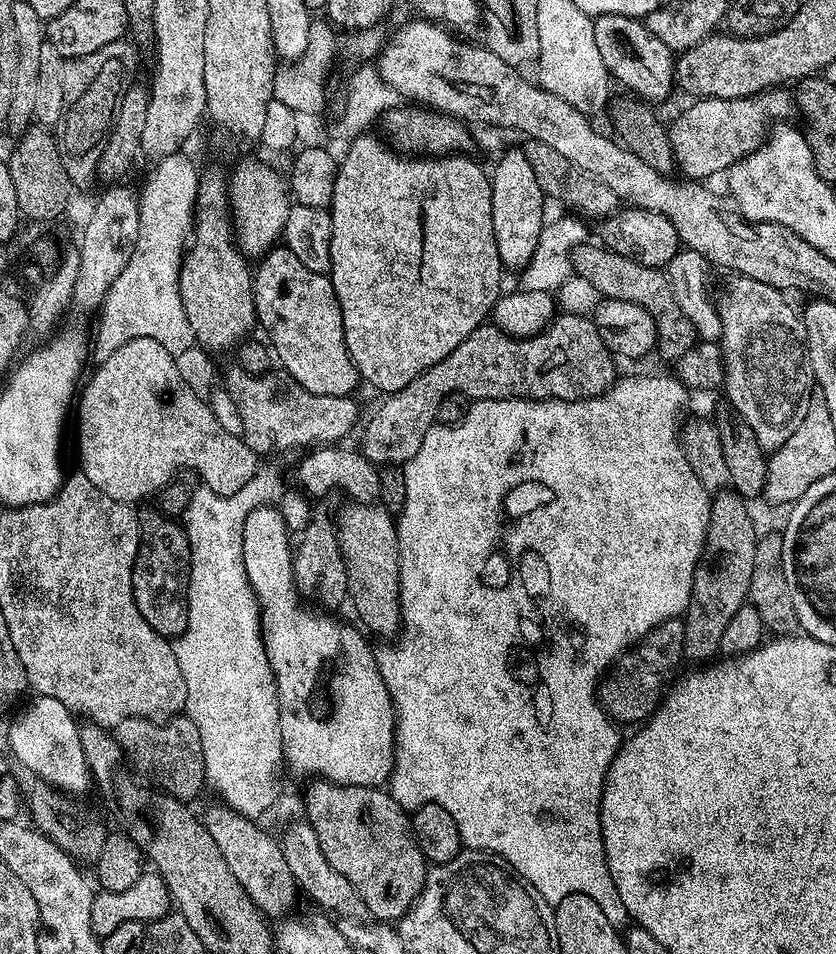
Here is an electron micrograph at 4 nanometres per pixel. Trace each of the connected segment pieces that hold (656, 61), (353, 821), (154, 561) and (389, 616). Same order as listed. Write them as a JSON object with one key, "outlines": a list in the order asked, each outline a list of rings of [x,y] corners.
{"outlines":[[[[622,14],[597,16],[592,21],[594,43],[598,45],[598,55],[606,62],[606,70],[613,81],[632,91],[633,97],[644,102],[664,100],[674,92],[674,53],[658,38],[650,34],[643,19]]],[[[319,778],[309,784],[303,815],[318,834],[326,862],[354,886],[373,921],[399,922],[418,898],[429,869],[418,850],[409,813],[383,787],[346,786]]],[[[143,508],[138,512],[140,541],[132,571],[134,602],[138,606],[138,614],[142,614],[158,634],[175,638],[188,629],[188,567],[192,564],[188,535],[184,532],[183,523],[163,516],[159,508]]],[[[380,502],[346,504],[340,512],[340,520],[338,516],[338,523],[334,528],[335,535],[344,542],[368,540],[361,548],[356,548],[353,552],[349,551],[346,556],[350,604],[356,607],[361,620],[359,623],[369,633],[395,633],[400,627],[400,567],[396,545],[396,520],[393,513],[391,516]]]]}

